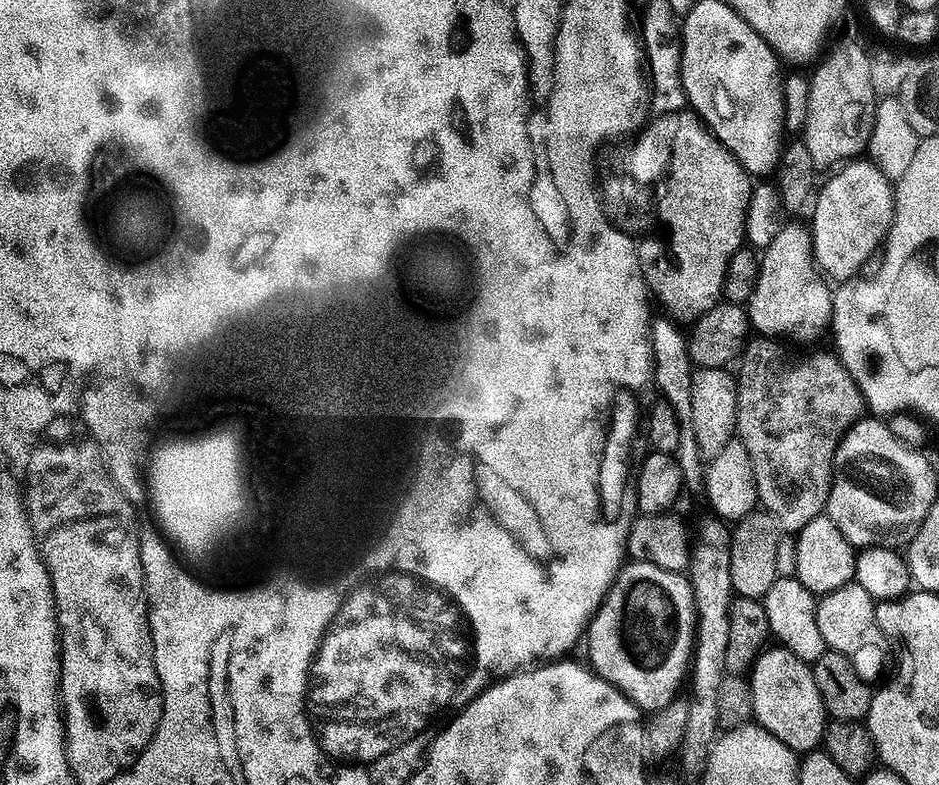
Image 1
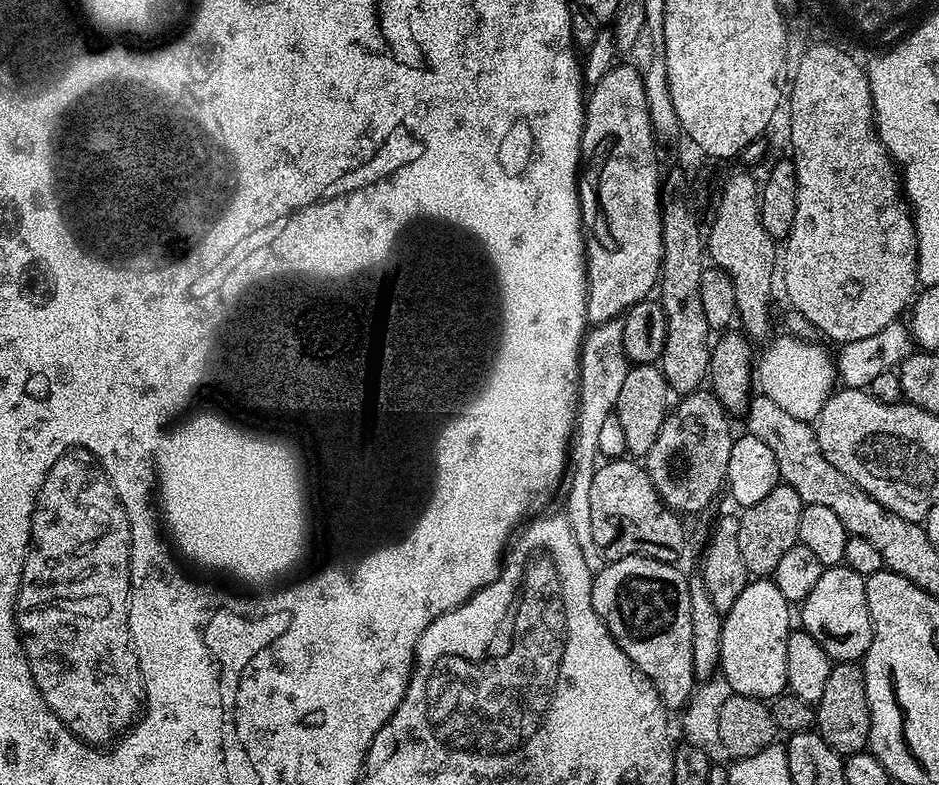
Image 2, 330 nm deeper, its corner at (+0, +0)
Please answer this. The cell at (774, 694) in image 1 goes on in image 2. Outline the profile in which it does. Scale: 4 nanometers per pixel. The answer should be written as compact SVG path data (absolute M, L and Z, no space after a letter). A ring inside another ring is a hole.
M756 578L744 587L742 594L738 594L738 602L734 602L734 606L723 613L718 668L735 695L765 702L785 695L788 687L786 642L794 624L793 613L791 616L788 608L790 602L782 590L778 590L775 579Z

